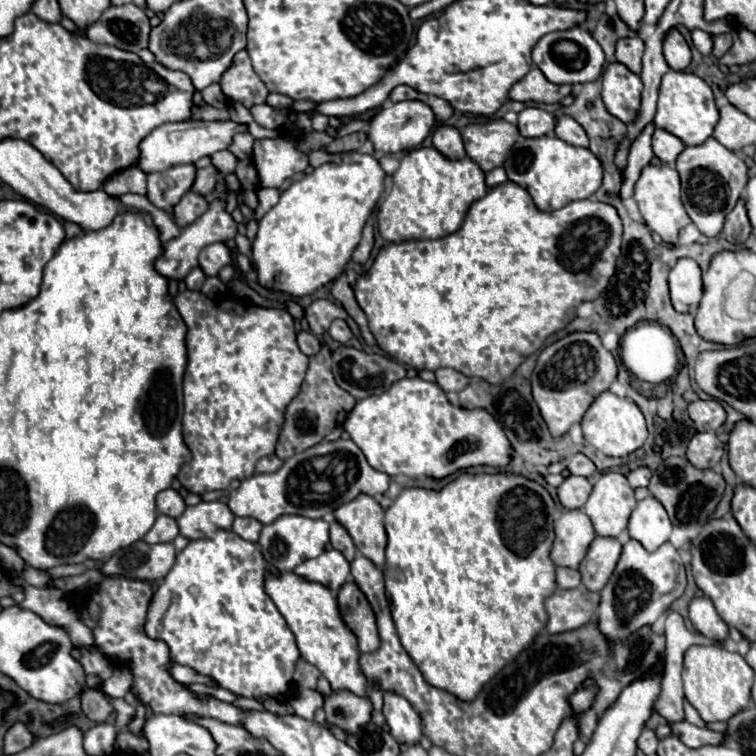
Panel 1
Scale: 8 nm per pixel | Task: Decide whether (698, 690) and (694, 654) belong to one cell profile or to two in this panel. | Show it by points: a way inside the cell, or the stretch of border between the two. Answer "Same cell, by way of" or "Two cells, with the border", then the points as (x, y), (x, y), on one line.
Same cell, by way of (703, 685)

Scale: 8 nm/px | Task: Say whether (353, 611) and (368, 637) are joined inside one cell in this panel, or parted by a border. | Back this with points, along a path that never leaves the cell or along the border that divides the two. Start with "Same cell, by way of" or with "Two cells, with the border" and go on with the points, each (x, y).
Same cell, by way of (361, 625)

